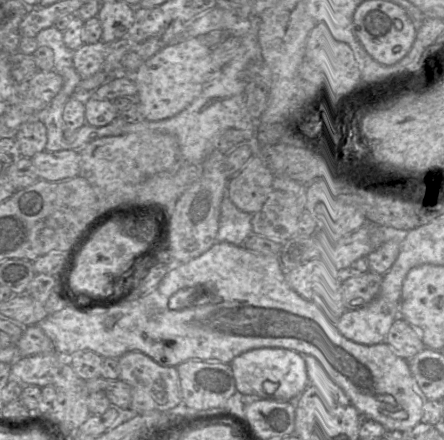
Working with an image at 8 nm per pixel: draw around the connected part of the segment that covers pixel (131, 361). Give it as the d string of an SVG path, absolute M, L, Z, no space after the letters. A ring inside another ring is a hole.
M137 351L127 352L117 360L118 379L125 382L131 390L129 413L139 414L147 411L167 411L183 406L176 367L162 366L149 356Z

